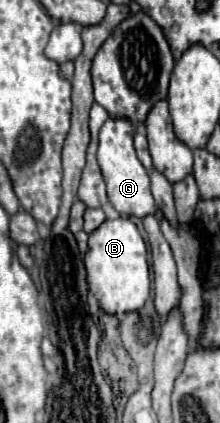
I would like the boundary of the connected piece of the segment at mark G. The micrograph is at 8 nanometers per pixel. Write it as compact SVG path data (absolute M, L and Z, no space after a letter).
M106 120L100 128L100 144L98 144L98 164L106 182L106 192L110 204L116 208L118 214L144 218L156 212L154 198L150 194L150 178L146 168L140 164L134 152L134 126L128 120Z

